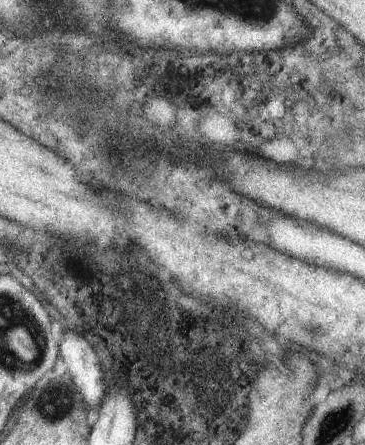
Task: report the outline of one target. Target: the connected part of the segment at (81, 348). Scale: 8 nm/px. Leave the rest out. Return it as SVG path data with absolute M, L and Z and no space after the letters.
M68 329L68 333L58 339L61 359L66 363L67 371L73 375L73 381L82 392L89 408L93 410L91 413L95 415L108 389L106 379L102 379L104 369L100 365L98 353L90 345L90 341L74 329Z

